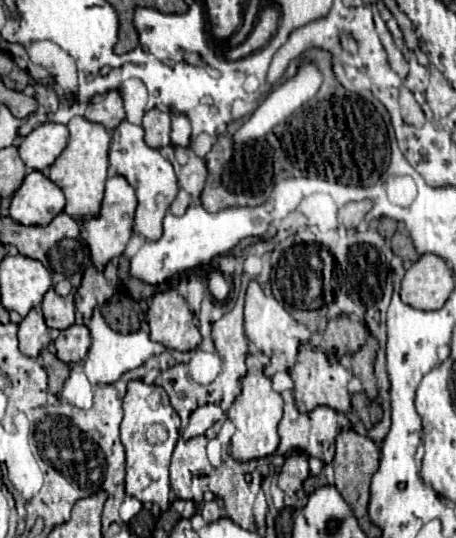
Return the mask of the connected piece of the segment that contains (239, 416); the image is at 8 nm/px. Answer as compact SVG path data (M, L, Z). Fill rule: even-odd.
M250 354L246 358L246 366L248 366L248 374L242 380L242 394L236 398L234 406L228 410L228 418L236 426L236 432L230 442L230 452L232 452L232 458L238 462L266 458L276 452L276 448L280 444L278 422L282 418L282 408L284 408L282 396L272 390L270 378L264 376L268 358L264 354Z

